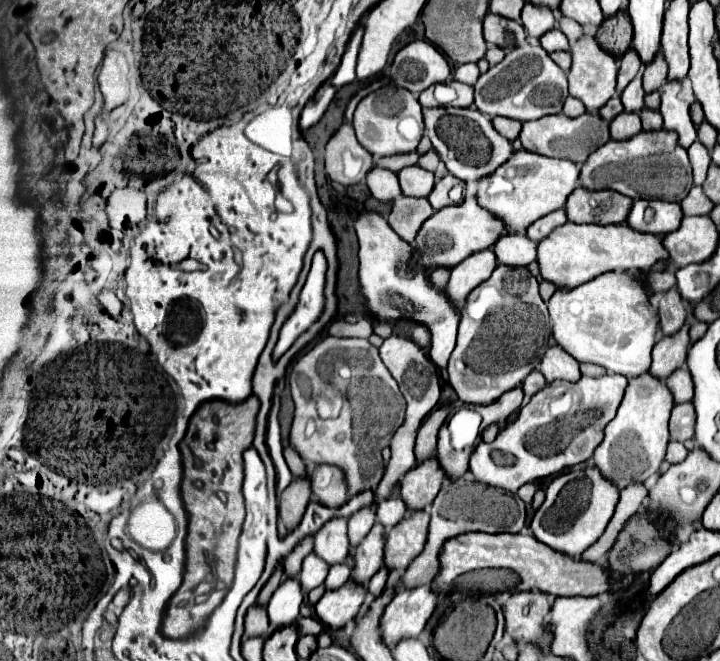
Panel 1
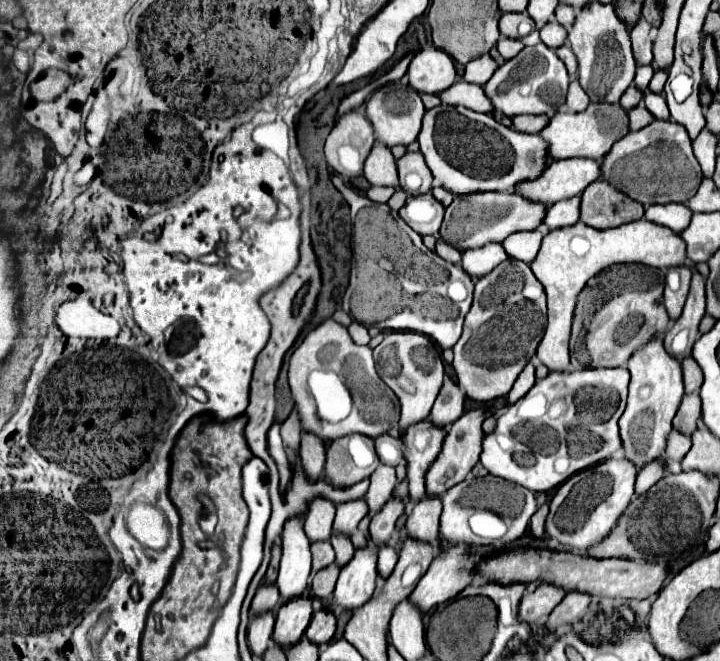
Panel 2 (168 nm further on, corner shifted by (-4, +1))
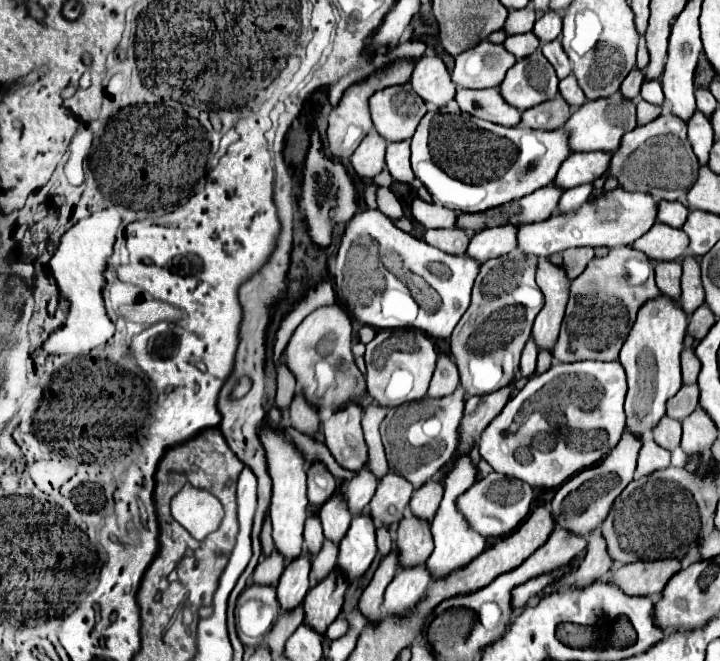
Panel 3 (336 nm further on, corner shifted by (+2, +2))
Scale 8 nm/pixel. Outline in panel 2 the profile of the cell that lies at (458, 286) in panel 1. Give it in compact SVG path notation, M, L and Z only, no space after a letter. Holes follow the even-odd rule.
M488 243L476 249L462 251L462 269L472 277L484 277L484 273L492 271L496 265L506 261L508 255L504 251L502 243Z

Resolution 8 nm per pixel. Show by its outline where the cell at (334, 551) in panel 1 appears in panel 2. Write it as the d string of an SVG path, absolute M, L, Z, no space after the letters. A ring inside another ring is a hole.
M356 499L356 501L348 501L348 503L340 503L336 509L336 519L334 519L334 531L342 531L346 535L350 535L358 523L362 521L362 517L368 515L368 503L366 499Z

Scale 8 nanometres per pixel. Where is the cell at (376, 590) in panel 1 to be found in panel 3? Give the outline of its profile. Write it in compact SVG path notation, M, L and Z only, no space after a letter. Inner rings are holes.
M378 528L378 530L376 530L376 536L378 536L378 552L380 552L380 556L384 558L384 556L388 556L390 550L392 550L390 534L388 534L386 528Z

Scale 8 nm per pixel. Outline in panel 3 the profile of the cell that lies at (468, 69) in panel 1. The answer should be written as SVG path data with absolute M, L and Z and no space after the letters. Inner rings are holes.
M482 40L478 46L456 56L452 80L458 88L492 88L502 82L502 76L516 60L502 44Z

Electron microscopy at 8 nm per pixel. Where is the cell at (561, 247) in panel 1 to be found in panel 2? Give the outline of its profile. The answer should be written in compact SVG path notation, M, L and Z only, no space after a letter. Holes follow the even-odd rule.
M646 219L632 221L614 229L598 231L588 225L572 225L564 229L554 229L544 237L542 249L532 263L532 271L538 281L544 285L548 295L548 323L544 329L544 337L538 343L536 355L550 371L568 371L570 367L570 325L572 311L576 305L576 297L594 273L616 265L616 263L642 263L658 269L678 267L686 261L686 245L678 233L668 227L660 227Z

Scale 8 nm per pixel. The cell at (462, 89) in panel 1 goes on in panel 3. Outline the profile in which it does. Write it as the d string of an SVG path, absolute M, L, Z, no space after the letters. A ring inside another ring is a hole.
M482 88L482 90L464 90L456 92L456 102L462 112L474 114L478 118L502 124L502 126L516 126L520 122L520 112L510 108L496 88Z

